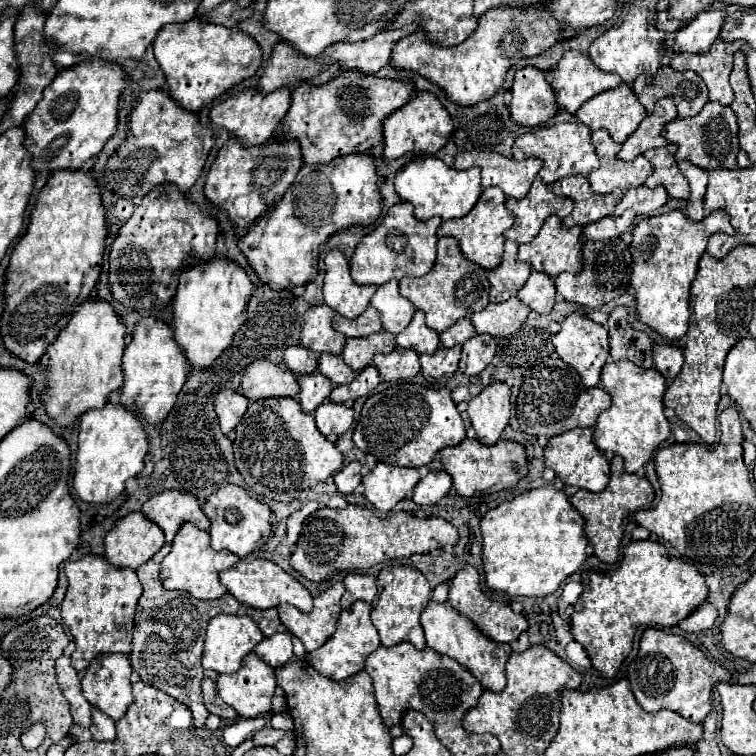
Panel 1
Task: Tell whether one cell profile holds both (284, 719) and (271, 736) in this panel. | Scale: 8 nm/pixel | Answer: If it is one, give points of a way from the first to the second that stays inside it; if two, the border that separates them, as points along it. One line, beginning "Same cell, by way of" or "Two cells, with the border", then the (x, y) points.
Two cells, with the border (268, 725), (272, 726), (274, 729), (287, 731), (288, 733)

